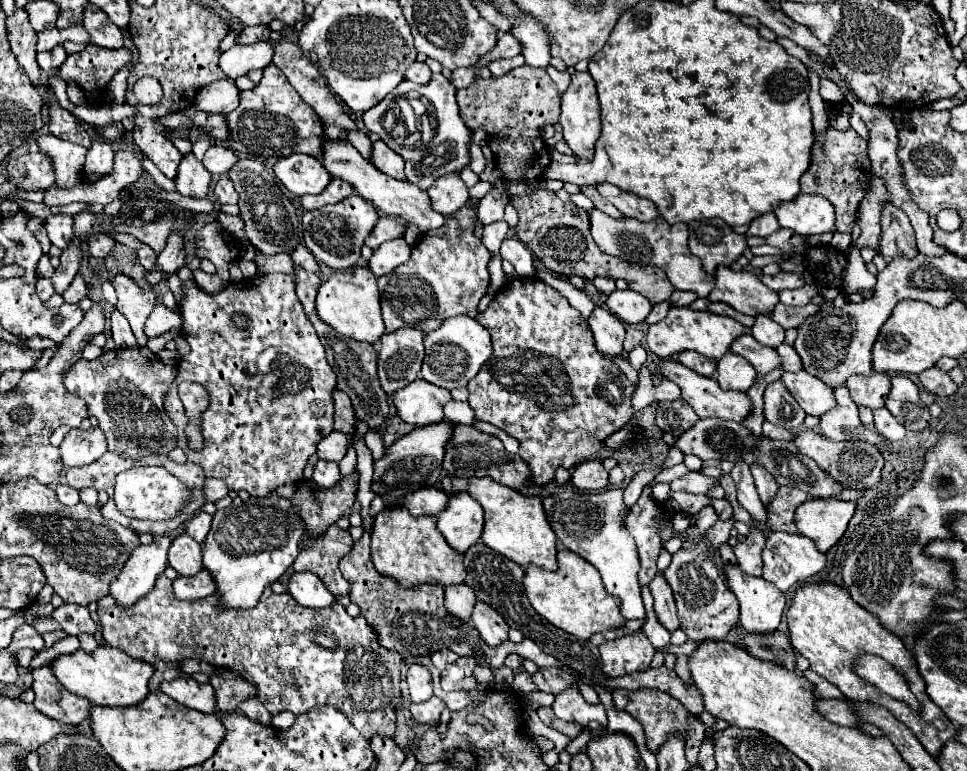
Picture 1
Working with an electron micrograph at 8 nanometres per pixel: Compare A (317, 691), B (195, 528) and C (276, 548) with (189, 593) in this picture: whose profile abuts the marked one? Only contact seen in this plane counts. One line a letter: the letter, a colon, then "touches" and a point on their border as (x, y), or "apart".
A: touches (186, 599)
B: apart
C: touches (212, 578)

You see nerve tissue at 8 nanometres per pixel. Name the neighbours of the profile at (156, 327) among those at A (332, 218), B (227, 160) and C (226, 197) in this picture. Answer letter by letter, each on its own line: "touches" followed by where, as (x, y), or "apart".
A: apart
B: apart
C: apart

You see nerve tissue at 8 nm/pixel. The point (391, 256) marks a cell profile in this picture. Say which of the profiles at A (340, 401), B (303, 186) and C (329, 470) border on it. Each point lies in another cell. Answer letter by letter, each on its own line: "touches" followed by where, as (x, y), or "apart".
A: apart
B: apart
C: apart

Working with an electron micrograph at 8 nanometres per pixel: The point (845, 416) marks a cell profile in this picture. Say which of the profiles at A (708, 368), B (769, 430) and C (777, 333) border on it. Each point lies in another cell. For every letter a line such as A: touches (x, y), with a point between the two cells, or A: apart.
A: apart
B: apart
C: apart

